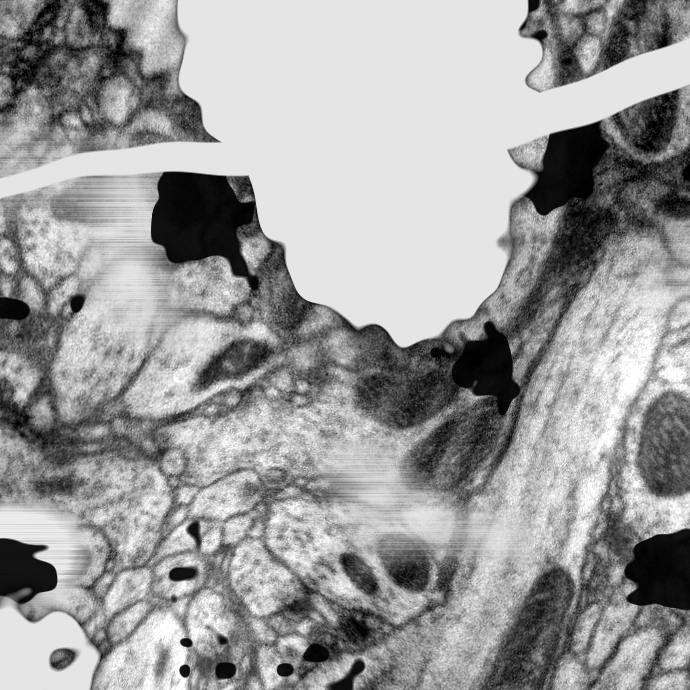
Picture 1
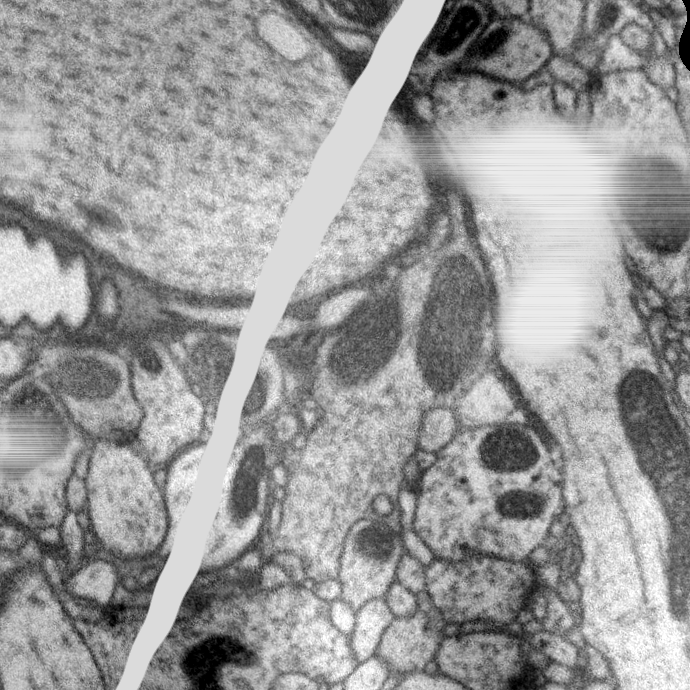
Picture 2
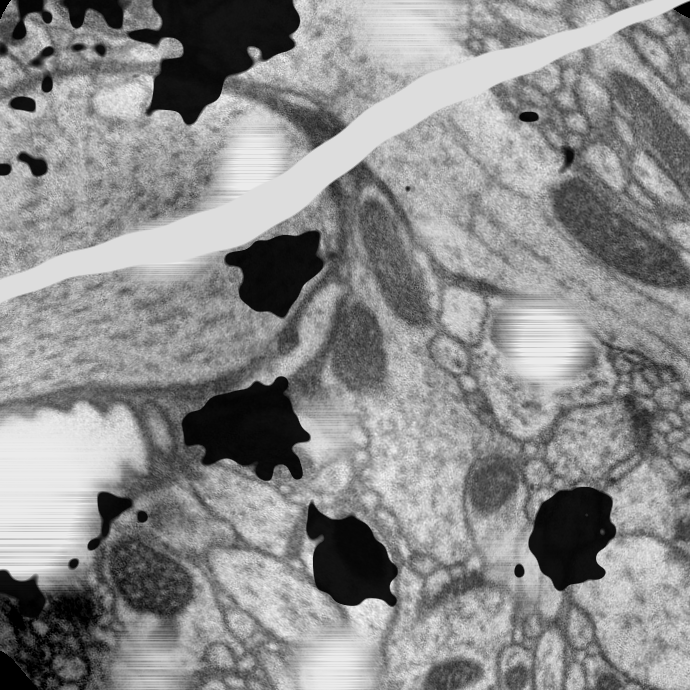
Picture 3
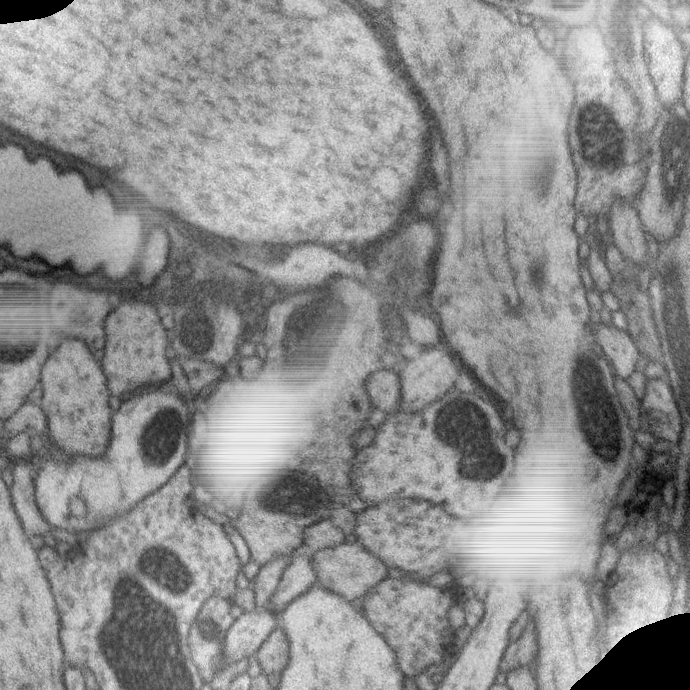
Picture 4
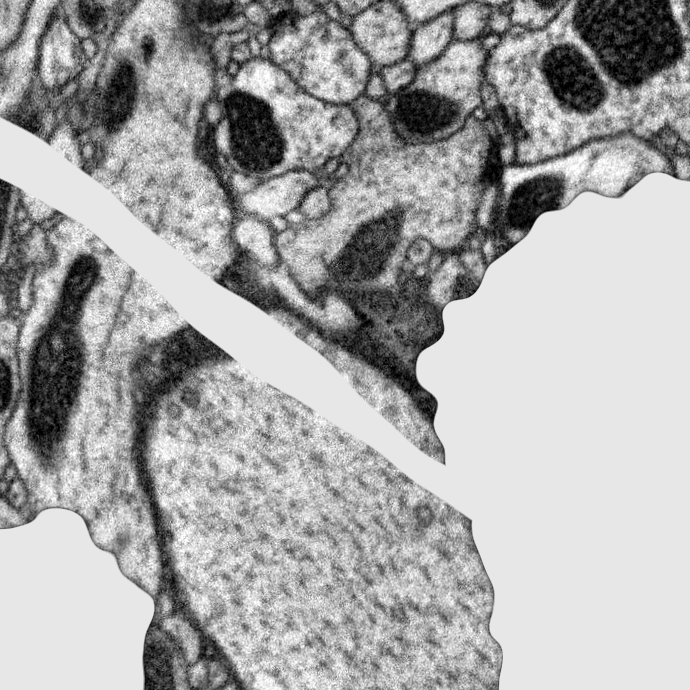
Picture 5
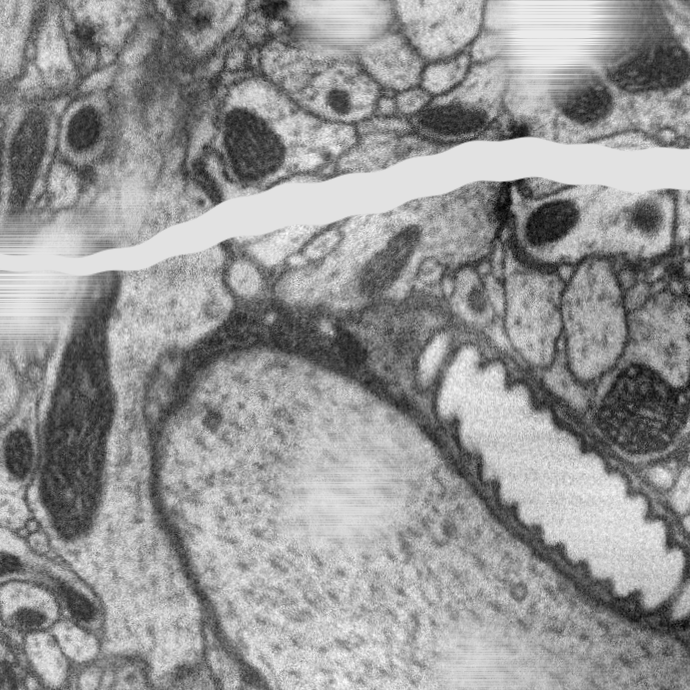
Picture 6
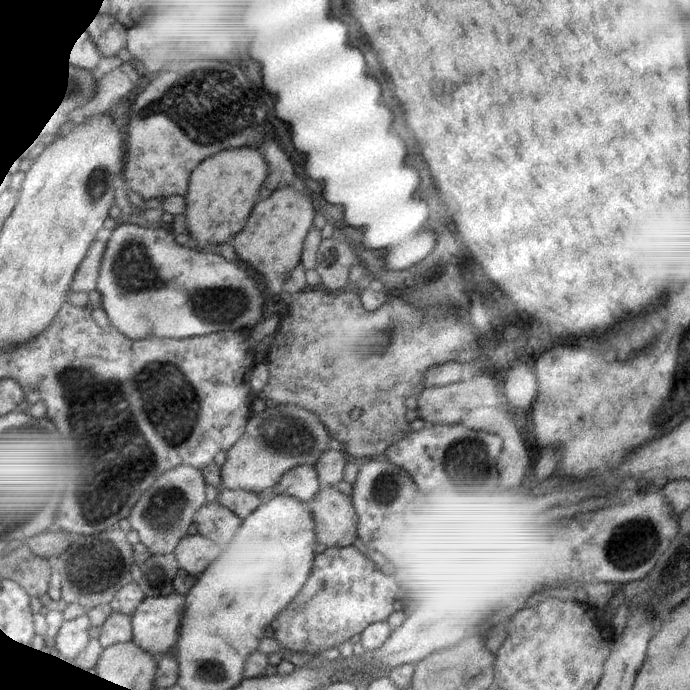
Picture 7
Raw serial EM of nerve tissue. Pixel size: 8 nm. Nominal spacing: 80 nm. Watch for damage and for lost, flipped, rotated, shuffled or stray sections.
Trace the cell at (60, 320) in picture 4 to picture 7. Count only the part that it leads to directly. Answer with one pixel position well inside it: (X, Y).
(280, 168)

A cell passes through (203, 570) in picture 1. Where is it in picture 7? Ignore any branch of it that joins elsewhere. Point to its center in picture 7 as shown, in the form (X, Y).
(336, 525)

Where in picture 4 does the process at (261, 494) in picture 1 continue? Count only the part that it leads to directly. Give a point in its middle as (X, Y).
(279, 503)

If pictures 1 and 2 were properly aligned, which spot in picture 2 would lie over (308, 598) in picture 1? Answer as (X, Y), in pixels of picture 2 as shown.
(520, 572)

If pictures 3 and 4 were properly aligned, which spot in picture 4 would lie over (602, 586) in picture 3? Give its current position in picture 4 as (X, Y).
(321, 643)

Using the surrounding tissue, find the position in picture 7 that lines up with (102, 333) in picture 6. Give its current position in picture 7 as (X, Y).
(671, 388)

